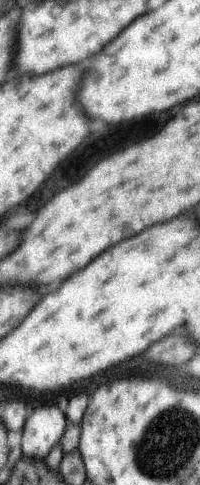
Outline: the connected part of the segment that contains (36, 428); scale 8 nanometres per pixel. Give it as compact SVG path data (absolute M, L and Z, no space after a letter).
M57 405L36 407L22 427L21 449L23 458L43 458L60 443L67 427L66 415Z

